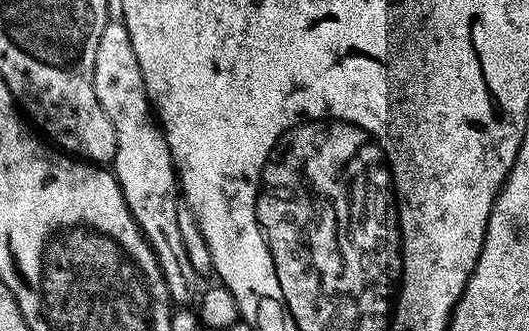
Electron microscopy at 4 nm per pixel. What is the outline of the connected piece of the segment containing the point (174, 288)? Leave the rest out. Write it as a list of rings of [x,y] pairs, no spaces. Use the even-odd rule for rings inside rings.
[[[120,19],[110,20],[109,24],[103,27],[103,35],[99,35],[99,51],[95,51],[95,71],[93,72],[93,83],[95,89],[95,95],[98,96],[98,101],[102,105],[103,111],[106,112],[107,119],[111,119],[111,123],[115,127],[115,139],[117,140],[117,150],[115,151],[115,159],[111,163],[113,174],[117,177],[119,187],[123,191],[123,199],[127,203],[127,207],[131,211],[131,215],[135,219],[135,223],[143,231],[143,235],[147,239],[147,243],[155,251],[157,256],[157,262],[159,267],[163,271],[165,276],[165,282],[167,283],[167,291],[169,292],[170,302],[177,307],[189,307],[198,300],[199,297],[199,274],[195,271],[195,267],[191,267],[191,259],[187,259],[187,250],[183,247],[183,235],[179,235],[179,219],[175,216],[179,204],[179,186],[177,183],[177,171],[173,167],[173,160],[171,159],[171,151],[169,150],[169,144],[165,138],[165,134],[158,122],[155,120],[155,114],[149,103],[149,96],[145,90],[145,84],[143,83],[143,71],[139,71],[139,59],[135,59],[135,47],[131,47],[131,35],[127,31],[125,22]]]

